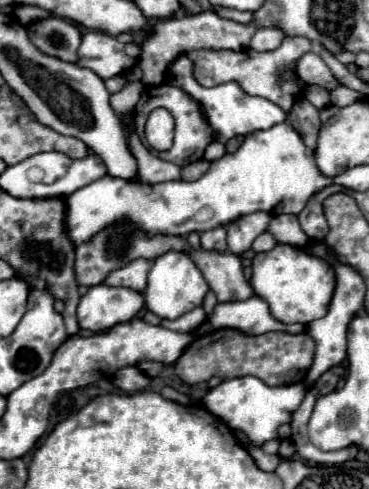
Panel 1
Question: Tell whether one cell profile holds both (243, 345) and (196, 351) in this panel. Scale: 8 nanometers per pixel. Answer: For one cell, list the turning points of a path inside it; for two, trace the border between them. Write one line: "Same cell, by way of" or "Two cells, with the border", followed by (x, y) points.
Same cell, by way of (220, 348)

